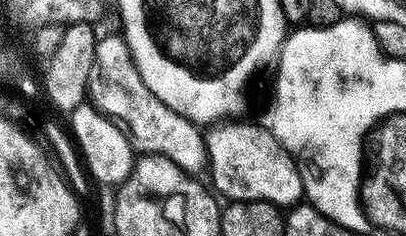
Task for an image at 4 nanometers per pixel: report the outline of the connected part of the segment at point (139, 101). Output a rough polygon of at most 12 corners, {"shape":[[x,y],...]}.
{"shape":[[124,35],[98,39],[87,100],[138,153],[204,173],[198,125],[139,78]]}

